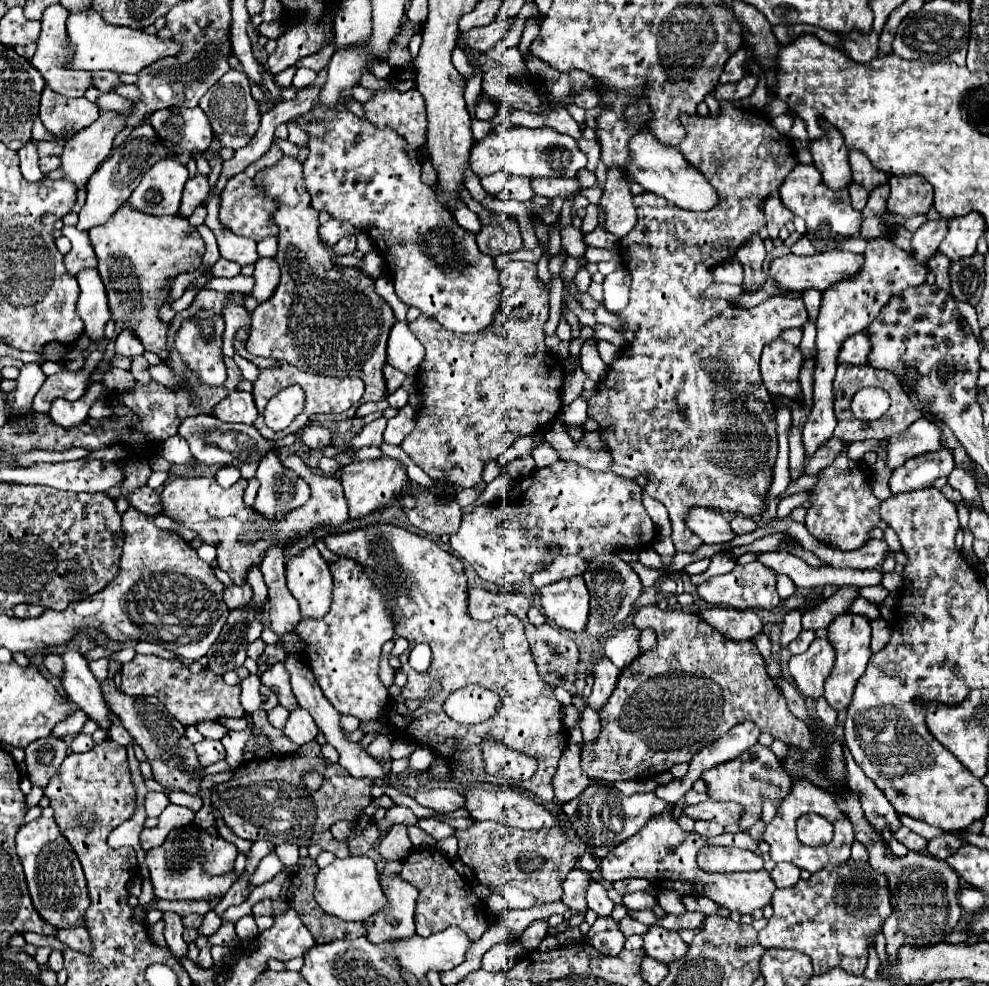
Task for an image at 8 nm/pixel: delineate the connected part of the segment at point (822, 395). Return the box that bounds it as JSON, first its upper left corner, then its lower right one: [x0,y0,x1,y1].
[802,245,928,455]

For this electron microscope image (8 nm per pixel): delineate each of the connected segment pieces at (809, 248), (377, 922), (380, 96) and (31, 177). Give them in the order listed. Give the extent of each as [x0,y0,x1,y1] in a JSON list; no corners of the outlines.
[[792,237,816,255],[366,875,418,945],[364,89,428,161],[18,141,44,183]]

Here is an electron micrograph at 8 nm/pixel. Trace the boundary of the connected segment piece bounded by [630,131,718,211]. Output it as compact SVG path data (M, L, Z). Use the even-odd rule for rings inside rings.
M640 131L634 139L630 139L630 179L640 183L646 191L660 195L682 209L706 211L718 201L718 195L706 177L692 167L676 147L662 147L662 143L658 143L650 131Z

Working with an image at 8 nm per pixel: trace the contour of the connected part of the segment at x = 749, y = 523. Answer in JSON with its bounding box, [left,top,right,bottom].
[730,515,756,535]

